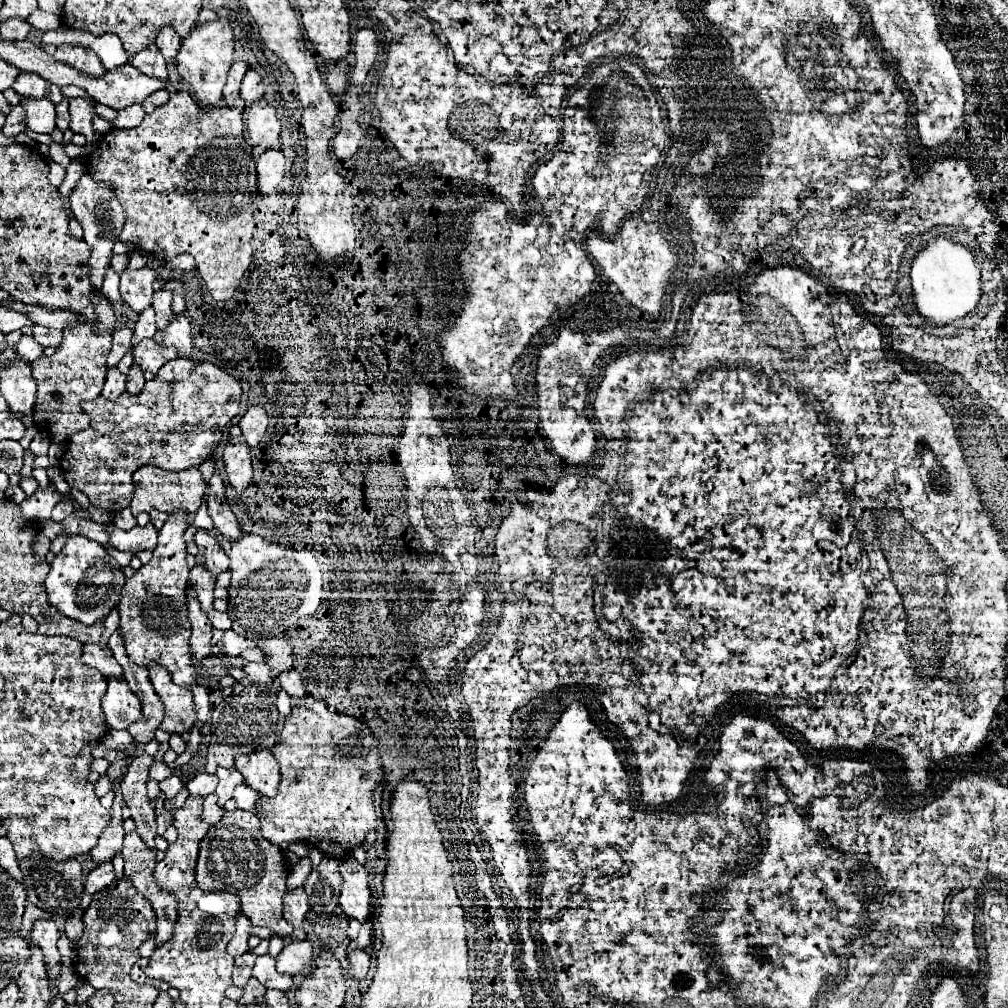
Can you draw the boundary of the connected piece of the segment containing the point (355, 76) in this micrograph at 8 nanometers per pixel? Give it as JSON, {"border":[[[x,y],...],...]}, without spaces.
{"border":[[[358,30],[356,40],[354,40],[354,56],[356,56],[356,66],[354,72],[350,76],[348,84],[362,84],[362,80],[366,80],[366,74],[370,72],[374,58],[376,58],[376,50],[378,50],[378,42],[372,30]]]}

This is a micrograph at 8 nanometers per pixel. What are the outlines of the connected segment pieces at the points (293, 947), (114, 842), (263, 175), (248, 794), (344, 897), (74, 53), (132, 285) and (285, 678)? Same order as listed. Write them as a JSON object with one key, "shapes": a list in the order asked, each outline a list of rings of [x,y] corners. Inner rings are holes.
{"shapes":[[[[310,940],[292,942],[282,948],[282,952],[276,956],[276,968],[278,972],[296,976],[304,974],[310,968],[310,962],[314,958],[314,948]]],[[[120,786],[114,788],[116,792],[116,798],[114,798],[114,804],[112,804],[112,820],[110,820],[110,826],[102,832],[102,836],[98,838],[98,844],[90,850],[92,858],[100,864],[104,862],[112,862],[112,858],[116,854],[120,854],[122,850],[122,836],[124,836],[124,828],[122,828],[122,804],[124,804],[124,798],[122,798],[122,792],[120,792]]],[[[268,150],[258,156],[256,160],[256,170],[258,170],[258,190],[278,190],[280,180],[284,178],[286,172],[286,160],[282,150]]],[[[242,782],[238,788],[234,788],[234,800],[236,800],[238,808],[254,812],[254,804],[258,802],[258,792],[250,790],[250,786]]],[[[352,854],[340,860],[340,874],[344,878],[342,892],[340,892],[340,906],[348,918],[354,918],[364,924],[372,912],[370,898],[368,898],[370,874],[362,864],[354,860]]],[[[58,46],[54,58],[58,62],[64,62],[64,64],[70,64],[72,68],[92,76],[92,78],[102,78],[106,68],[100,64],[98,56],[88,50],[88,48],[80,48],[80,46]]],[[[140,268],[124,270],[120,274],[120,294],[122,300],[136,312],[146,310],[152,304],[154,280],[162,268]]],[[[286,670],[278,676],[278,682],[282,684],[282,688],[294,696],[294,698],[304,698],[306,696],[306,690],[304,690],[304,680],[302,676],[296,672],[296,670]]]]}

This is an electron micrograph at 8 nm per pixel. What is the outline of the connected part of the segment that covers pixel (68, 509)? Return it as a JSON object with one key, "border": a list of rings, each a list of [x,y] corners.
{"border":[[[62,500],[62,502],[58,502],[56,506],[54,506],[54,510],[52,510],[52,520],[54,522],[62,522],[66,516],[70,516],[74,512],[74,504],[72,504],[72,500]]]}

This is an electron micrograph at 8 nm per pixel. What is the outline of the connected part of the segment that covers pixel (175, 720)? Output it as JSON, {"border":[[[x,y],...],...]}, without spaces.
{"border":[[[148,664],[148,672],[150,672],[150,682],[156,694],[160,696],[164,704],[164,720],[160,728],[170,734],[172,732],[176,734],[190,732],[196,722],[192,692],[188,688],[176,686],[170,674],[158,664]]]}

